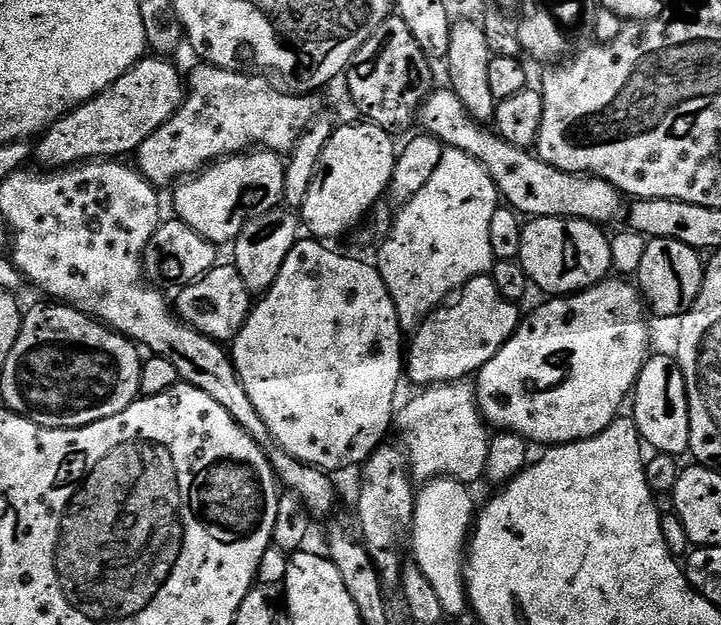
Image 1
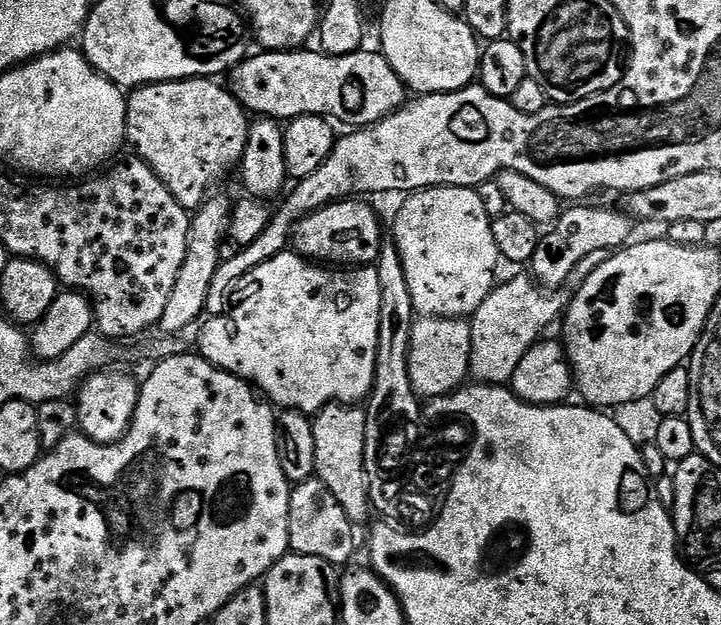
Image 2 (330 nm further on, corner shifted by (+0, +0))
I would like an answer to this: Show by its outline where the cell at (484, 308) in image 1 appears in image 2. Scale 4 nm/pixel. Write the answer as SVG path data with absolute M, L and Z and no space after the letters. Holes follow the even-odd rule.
M584 206L565 207L556 223L541 235L538 250L534 250L530 272L536 283L545 290L560 290L564 283L567 285L578 262L582 262L586 254L594 254L594 250L619 250L633 239L633 221L623 211L580 207Z

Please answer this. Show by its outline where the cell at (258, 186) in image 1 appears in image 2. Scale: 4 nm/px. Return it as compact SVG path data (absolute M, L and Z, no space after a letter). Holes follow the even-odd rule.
M215 79L145 84L127 97L127 103L127 143L136 147L135 155L152 167L183 208L199 208L207 188L239 165L250 120L231 91Z

